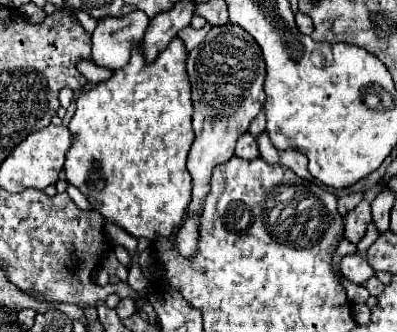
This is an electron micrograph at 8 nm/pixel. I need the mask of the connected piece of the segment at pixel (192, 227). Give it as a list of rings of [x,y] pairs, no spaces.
[[[192,217],[182,223],[182,229],[180,229],[178,241],[176,241],[176,249],[184,257],[192,257],[196,253],[196,243],[198,243],[198,221],[196,221],[196,217]]]

